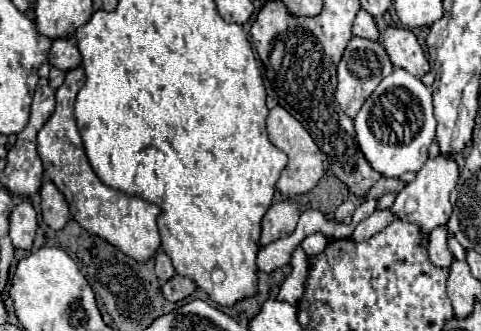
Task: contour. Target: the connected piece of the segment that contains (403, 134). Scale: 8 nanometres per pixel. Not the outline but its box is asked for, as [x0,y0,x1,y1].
[353,68,435,178]

